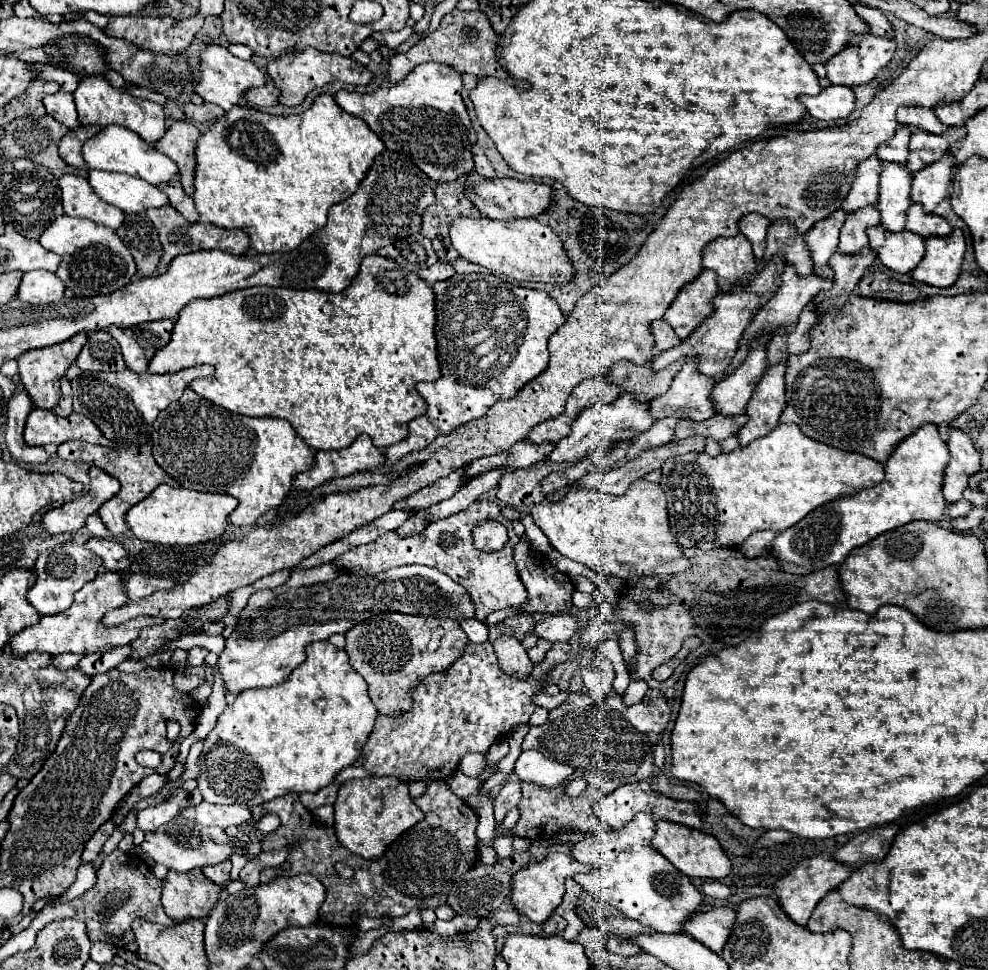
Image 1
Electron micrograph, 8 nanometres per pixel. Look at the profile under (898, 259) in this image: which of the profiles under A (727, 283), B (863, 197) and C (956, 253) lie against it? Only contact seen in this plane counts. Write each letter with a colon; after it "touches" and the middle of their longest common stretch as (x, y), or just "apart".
A: apart
B: apart
C: touches (922, 258)

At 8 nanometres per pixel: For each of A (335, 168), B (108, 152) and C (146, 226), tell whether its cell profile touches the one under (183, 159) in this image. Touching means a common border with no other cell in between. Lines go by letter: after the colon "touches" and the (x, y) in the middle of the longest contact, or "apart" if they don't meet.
A: touches (195, 165)
B: touches (167, 156)
C: apart

